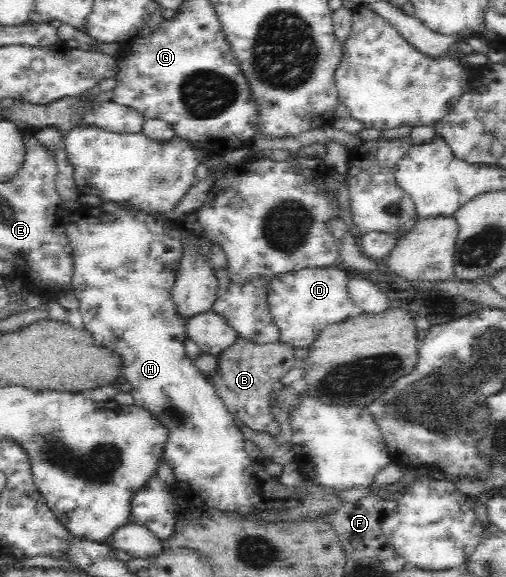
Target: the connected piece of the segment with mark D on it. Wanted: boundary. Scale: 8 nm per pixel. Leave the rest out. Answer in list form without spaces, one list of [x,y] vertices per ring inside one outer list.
[[[337,266],[311,269],[279,275],[268,282],[267,311],[279,331],[279,341],[293,348],[308,347],[318,334],[330,325],[339,325],[355,316],[355,305],[350,301],[348,278]]]

